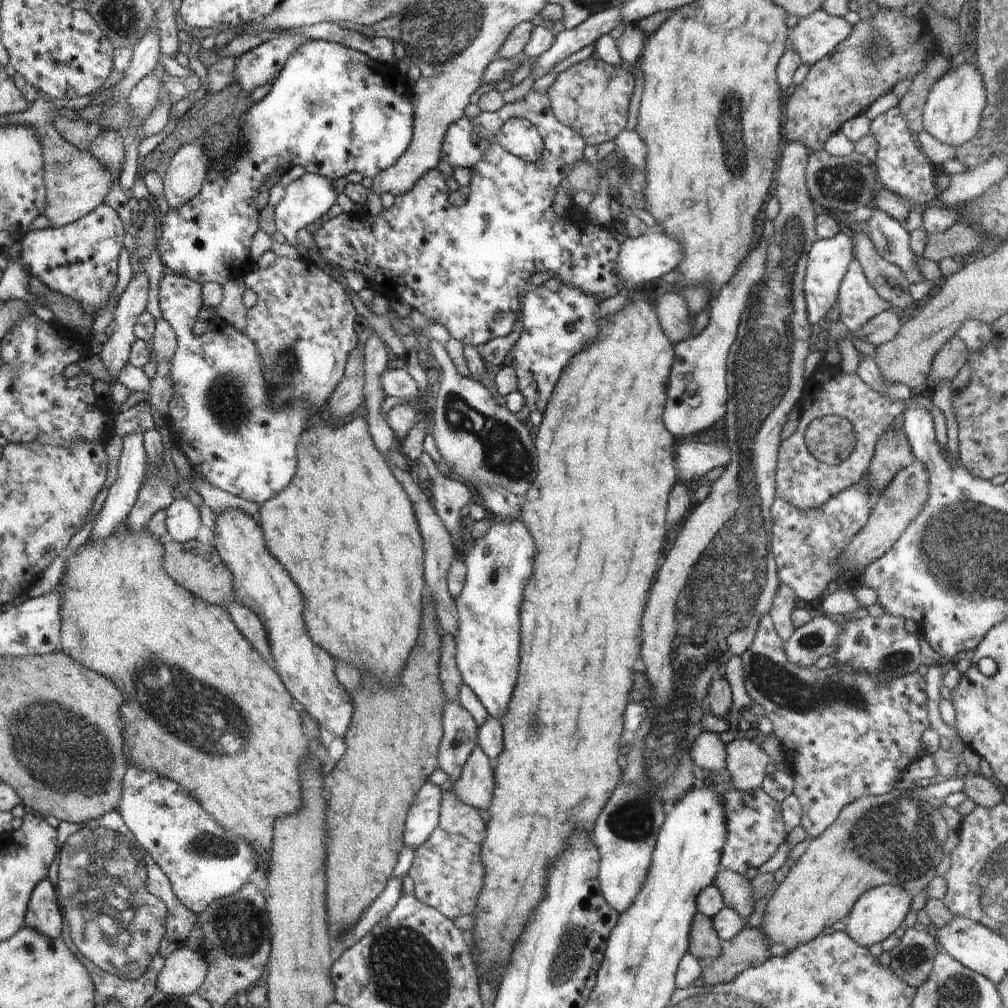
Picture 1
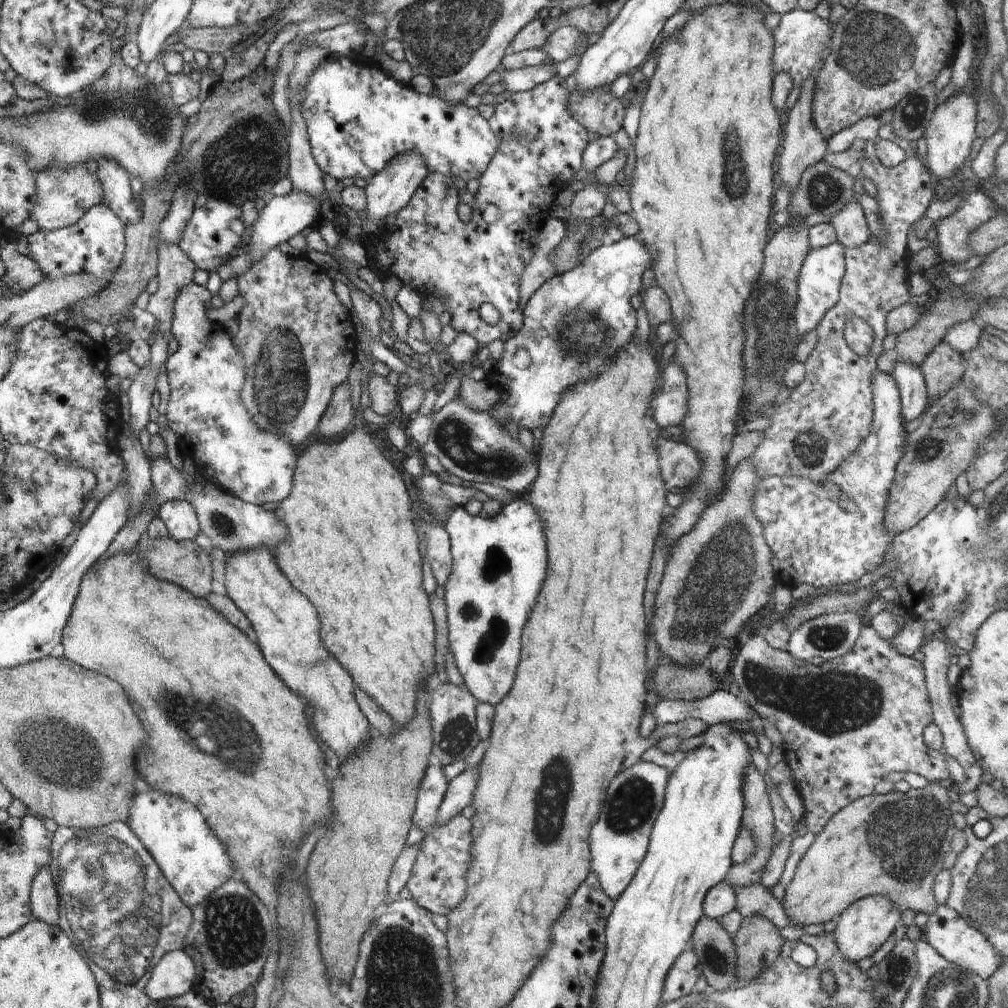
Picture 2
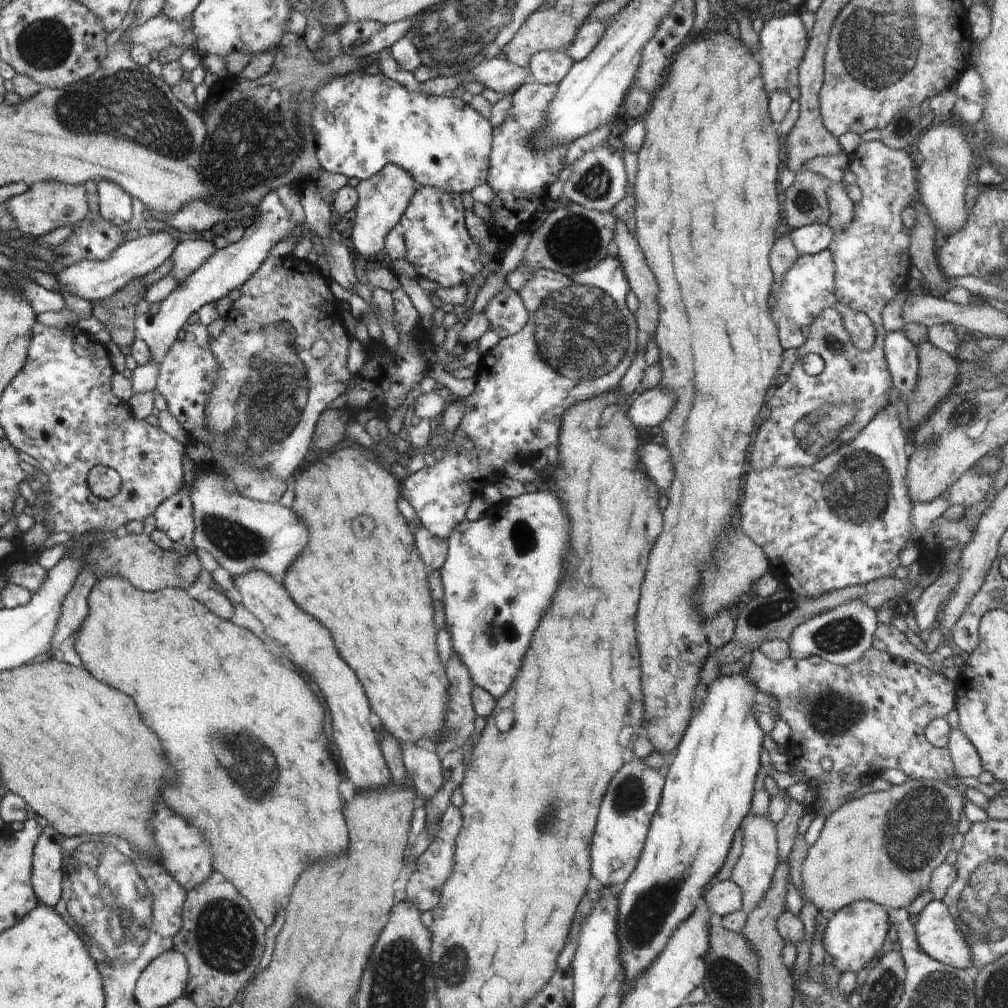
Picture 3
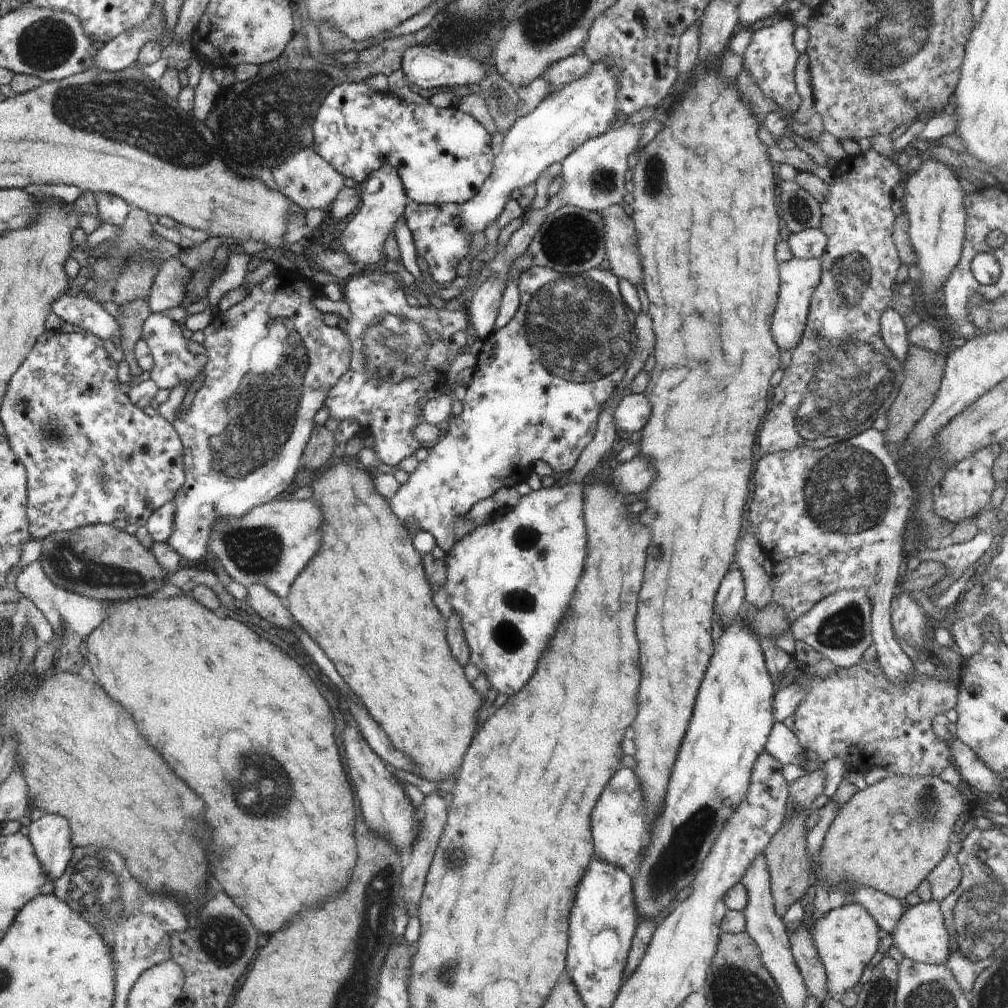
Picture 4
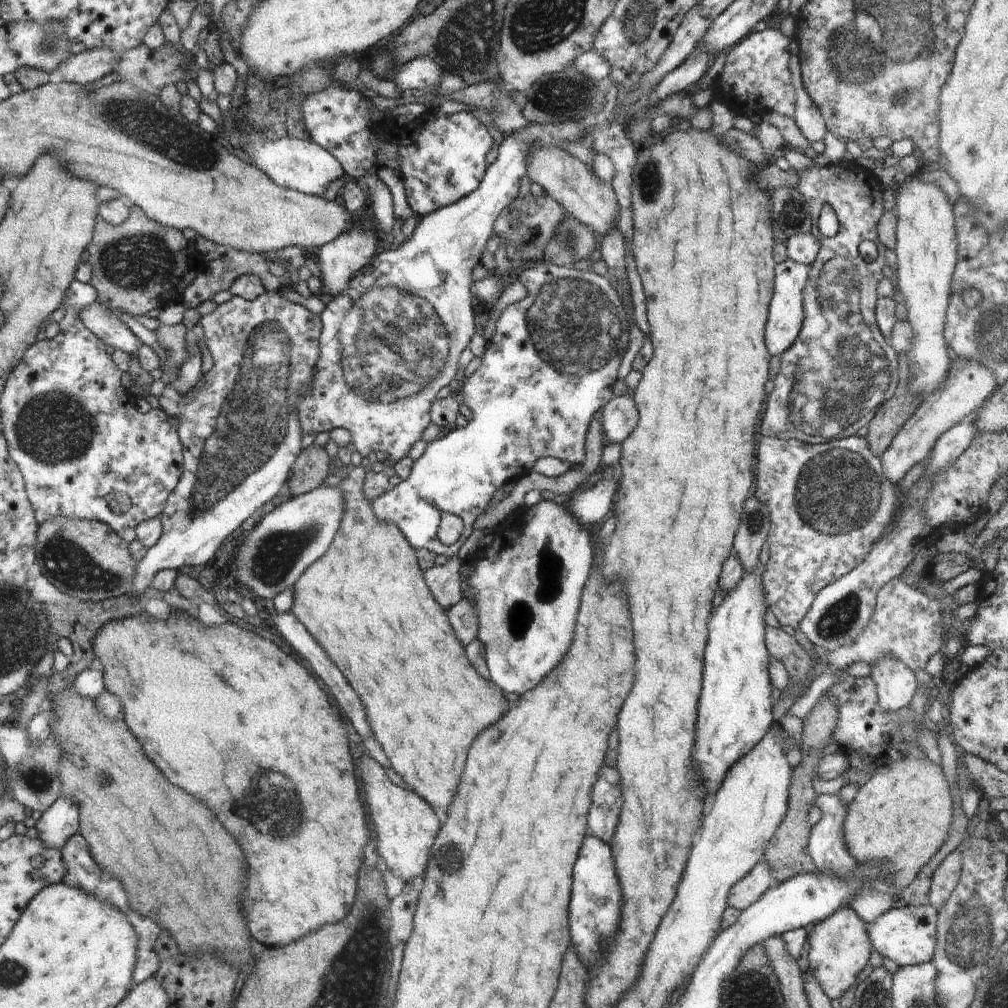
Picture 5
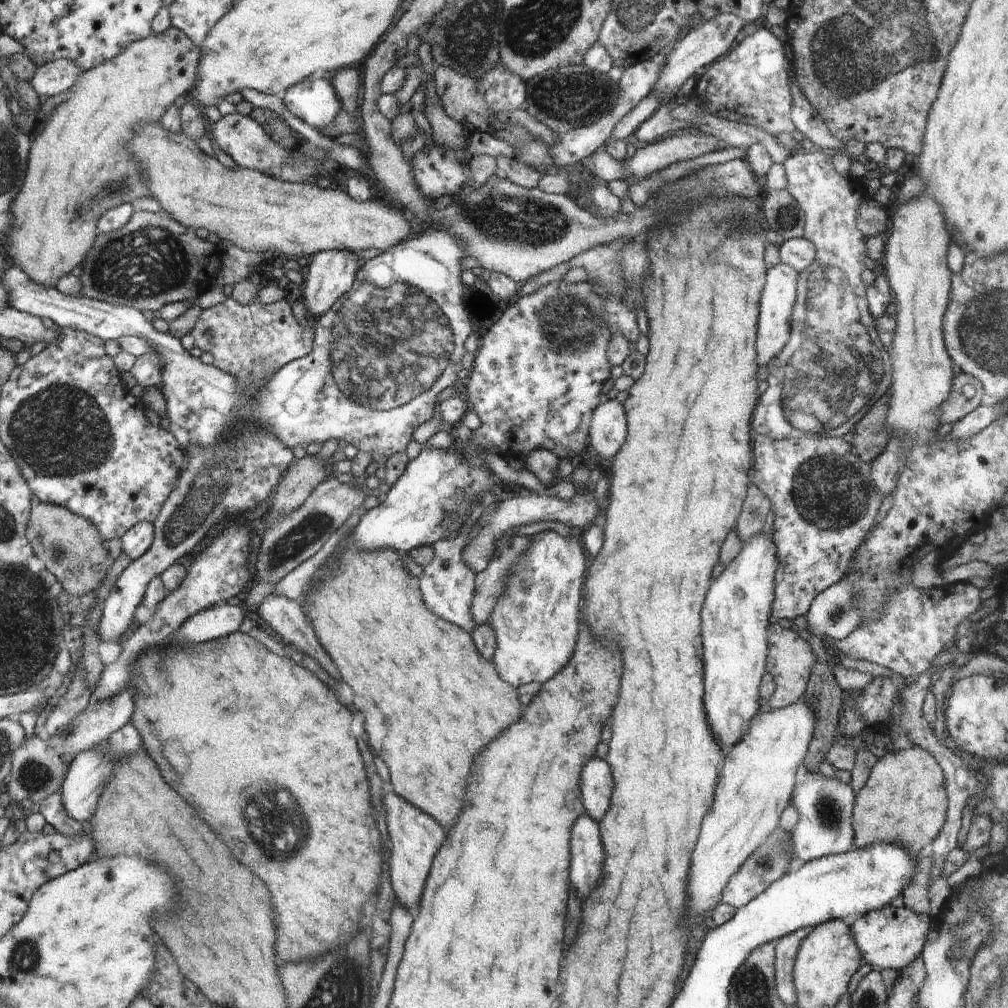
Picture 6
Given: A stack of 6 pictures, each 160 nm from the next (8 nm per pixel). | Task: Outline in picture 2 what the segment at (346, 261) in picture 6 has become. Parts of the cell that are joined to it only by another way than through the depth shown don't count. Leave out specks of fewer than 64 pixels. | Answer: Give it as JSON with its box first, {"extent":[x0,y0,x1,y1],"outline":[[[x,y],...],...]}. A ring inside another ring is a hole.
{"extent":[362,152,430,233],"outline":[[[408,152],[398,156],[391,163],[389,163],[382,172],[378,172],[373,180],[368,182],[366,186],[366,214],[368,214],[368,221],[362,222],[362,233],[366,231],[380,232],[384,229],[378,228],[375,223],[380,220],[386,220],[389,214],[397,215],[402,208],[408,207],[409,202],[416,195],[420,184],[426,179],[430,170],[426,168],[424,158],[418,152]]]}

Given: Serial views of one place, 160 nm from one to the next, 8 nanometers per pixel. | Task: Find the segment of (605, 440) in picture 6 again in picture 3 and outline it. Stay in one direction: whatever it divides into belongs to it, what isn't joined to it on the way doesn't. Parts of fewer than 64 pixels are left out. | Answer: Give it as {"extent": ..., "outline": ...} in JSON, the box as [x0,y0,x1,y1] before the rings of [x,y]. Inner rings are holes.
{"extent":[628,386,674,428],"outline":[[[662,386],[650,388],[646,392],[638,392],[629,401],[628,418],[634,426],[646,428],[646,426],[658,426],[666,420],[666,416],[674,408],[674,394],[664,390]]]}

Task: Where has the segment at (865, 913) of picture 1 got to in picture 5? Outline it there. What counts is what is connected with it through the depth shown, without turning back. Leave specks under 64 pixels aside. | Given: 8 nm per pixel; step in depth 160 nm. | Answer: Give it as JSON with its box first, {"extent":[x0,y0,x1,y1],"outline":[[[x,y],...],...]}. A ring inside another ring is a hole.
{"extent":[806,905,873,1000],"outline":[[[848,905],[840,907],[828,918],[816,923],[809,934],[808,942],[809,969],[806,974],[814,975],[818,979],[830,1000],[840,999],[856,982],[856,977],[866,966],[873,951],[867,927],[856,911]]]}

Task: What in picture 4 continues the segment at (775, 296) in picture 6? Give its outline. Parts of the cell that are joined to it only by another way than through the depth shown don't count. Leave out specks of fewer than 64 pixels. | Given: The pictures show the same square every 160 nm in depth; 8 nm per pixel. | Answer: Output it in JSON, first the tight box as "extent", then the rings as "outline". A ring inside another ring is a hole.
{"extent":[771,257,821,351],"outline":[[[792,257],[778,265],[780,284],[777,305],[771,318],[771,330],[774,342],[782,350],[792,351],[801,341],[809,313],[810,301],[821,279],[821,264],[821,257],[809,259]]]}

